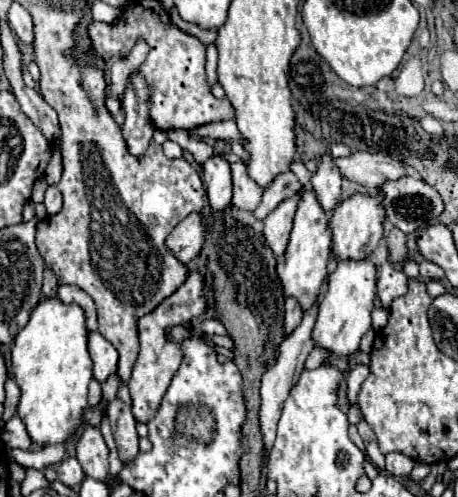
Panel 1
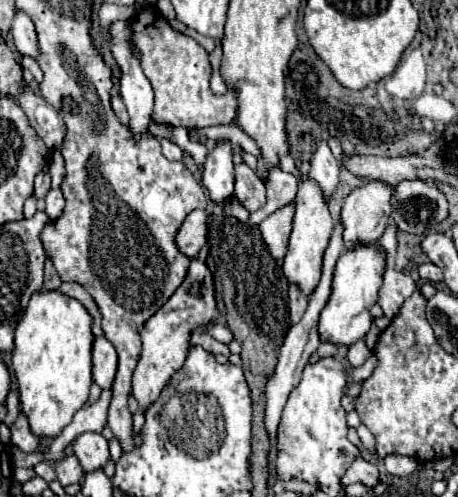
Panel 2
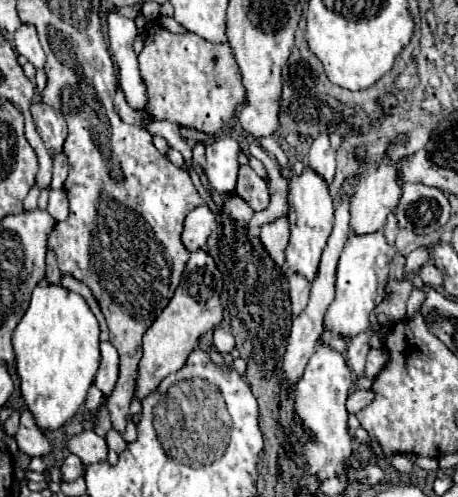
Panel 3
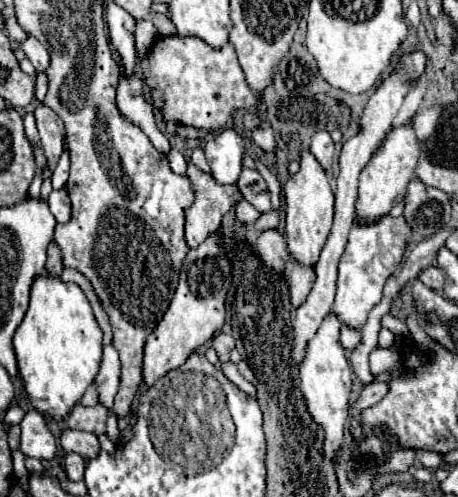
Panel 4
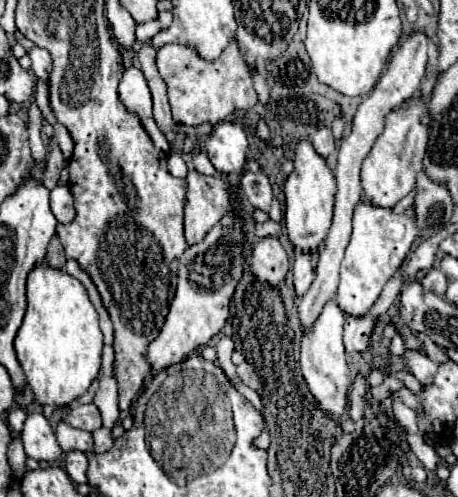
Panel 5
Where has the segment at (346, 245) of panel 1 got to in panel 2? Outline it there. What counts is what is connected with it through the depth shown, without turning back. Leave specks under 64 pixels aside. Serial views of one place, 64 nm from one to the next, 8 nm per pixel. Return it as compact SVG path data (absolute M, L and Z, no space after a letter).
M364 180L344 202L344 246L374 242L388 226L394 188L382 180Z

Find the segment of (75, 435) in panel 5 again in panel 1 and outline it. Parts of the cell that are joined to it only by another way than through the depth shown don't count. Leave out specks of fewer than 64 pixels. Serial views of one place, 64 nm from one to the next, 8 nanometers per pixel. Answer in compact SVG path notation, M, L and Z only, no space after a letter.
M84 428L76 442L76 458L86 476L106 480L108 476L108 446L98 428Z

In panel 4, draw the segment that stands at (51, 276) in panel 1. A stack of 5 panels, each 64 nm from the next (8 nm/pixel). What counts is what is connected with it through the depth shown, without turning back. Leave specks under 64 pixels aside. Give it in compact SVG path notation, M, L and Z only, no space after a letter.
M52 242L52 244L48 246L46 270L48 270L52 276L60 276L62 270L64 270L64 264L62 264L62 252L60 252L60 248L58 248L56 242Z

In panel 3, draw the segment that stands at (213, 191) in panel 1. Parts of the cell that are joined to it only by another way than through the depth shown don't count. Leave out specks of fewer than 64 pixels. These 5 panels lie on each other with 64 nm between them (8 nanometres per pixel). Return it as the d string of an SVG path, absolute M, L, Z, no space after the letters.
M220 136L206 146L206 176L214 194L232 194L238 176L240 144L232 136Z

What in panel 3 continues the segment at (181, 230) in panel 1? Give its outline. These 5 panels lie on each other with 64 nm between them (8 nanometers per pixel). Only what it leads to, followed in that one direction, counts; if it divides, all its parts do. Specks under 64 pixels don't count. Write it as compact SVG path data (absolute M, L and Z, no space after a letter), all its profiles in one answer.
M200 204L192 212L188 212L182 232L182 242L188 248L188 252L202 248L216 228L218 228L218 216L208 204Z

